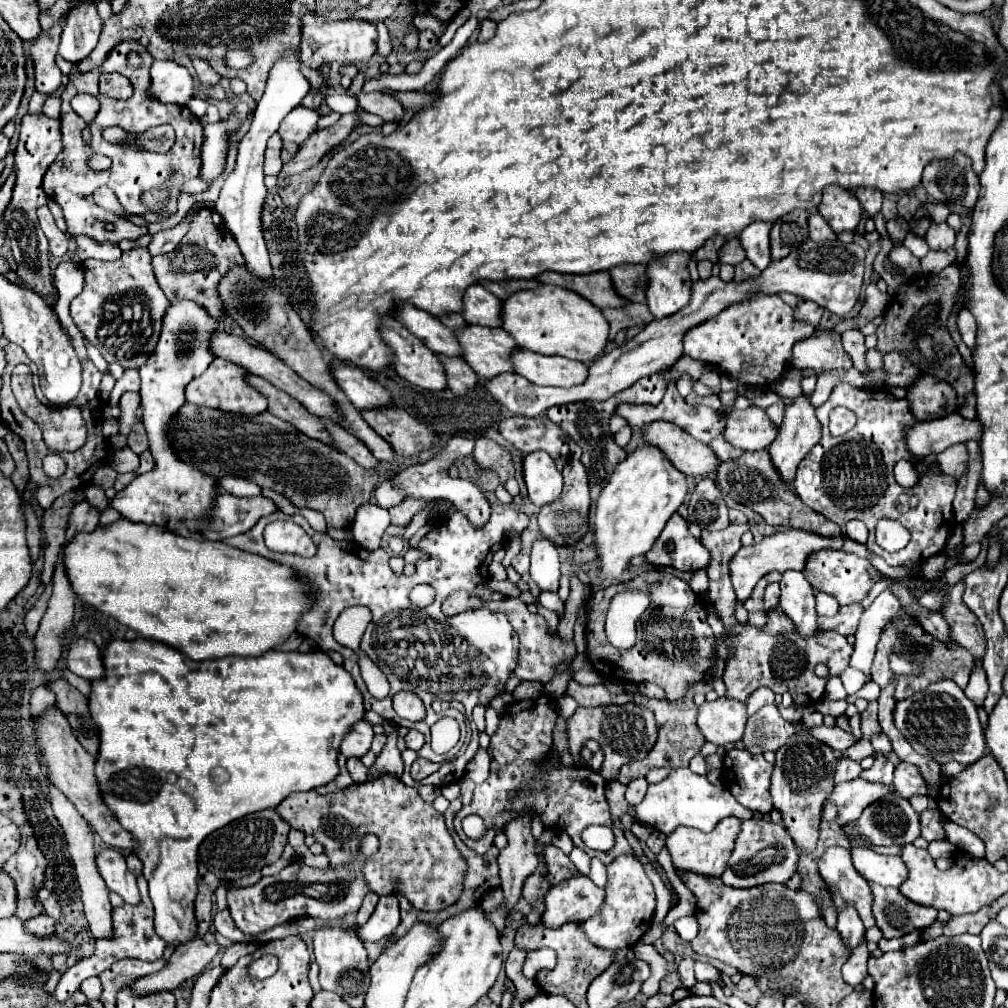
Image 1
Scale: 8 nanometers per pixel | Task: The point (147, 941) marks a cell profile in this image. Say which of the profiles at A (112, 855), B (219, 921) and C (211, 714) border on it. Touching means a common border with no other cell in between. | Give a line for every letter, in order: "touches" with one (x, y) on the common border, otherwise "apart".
A: touches (139, 894)
B: apart
C: touches (153, 910)

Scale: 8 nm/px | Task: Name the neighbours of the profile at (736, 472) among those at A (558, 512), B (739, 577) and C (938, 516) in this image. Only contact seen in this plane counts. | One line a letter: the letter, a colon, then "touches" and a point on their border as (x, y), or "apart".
A: apart
B: touches (814, 532)
C: touches (815, 510)

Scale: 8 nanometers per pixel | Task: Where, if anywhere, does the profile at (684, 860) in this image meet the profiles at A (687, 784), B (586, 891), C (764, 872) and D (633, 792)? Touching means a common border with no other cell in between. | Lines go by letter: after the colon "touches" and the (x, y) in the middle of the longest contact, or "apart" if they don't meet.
A: touches (702, 830)
B: apart
C: touches (733, 848)
D: apart

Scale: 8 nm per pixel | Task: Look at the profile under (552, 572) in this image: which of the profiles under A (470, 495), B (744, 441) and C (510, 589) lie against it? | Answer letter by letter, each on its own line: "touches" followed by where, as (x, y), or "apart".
A: apart
B: apart
C: apart

